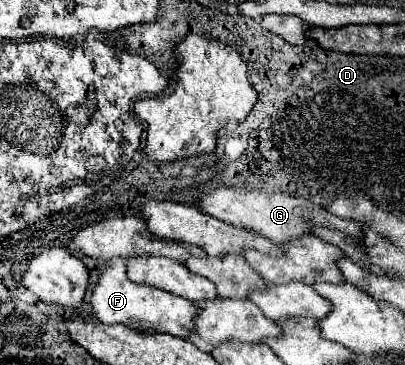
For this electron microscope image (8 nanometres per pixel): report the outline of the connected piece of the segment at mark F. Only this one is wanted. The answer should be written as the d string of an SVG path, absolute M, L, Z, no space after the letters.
M111 259L107 263L107 269L101 273L99 283L93 291L91 303L93 303L97 319L103 325L121 323L121 325L131 325L131 329L137 329L143 333L169 333L183 339L191 339L191 335L195 333L195 319L201 311L201 307L191 303L189 299L177 297L173 293L149 287L149 285L133 283L127 277L123 259Z

